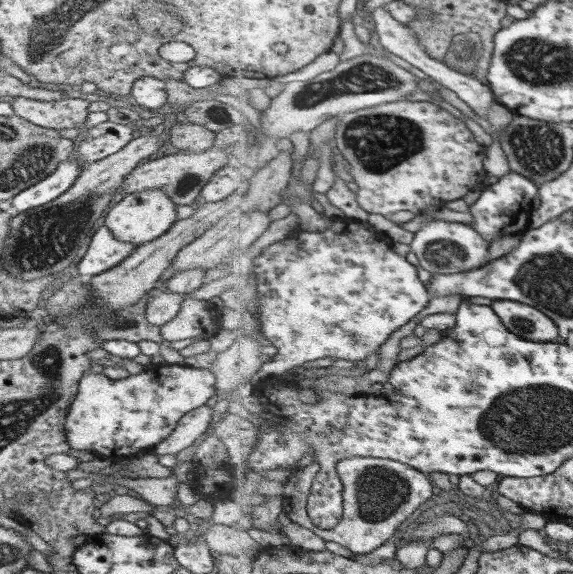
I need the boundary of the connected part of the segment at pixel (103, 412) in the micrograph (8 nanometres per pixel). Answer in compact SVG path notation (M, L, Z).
M186 364L149 365L141 374L124 380L112 380L88 370L80 378L78 393L64 421L68 446L88 450L99 459L112 462L151 452L172 434L186 412L205 405L215 395L216 382L209 368Z

